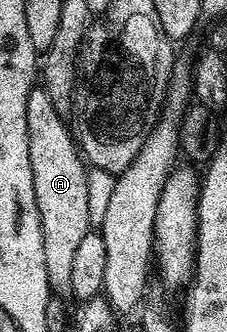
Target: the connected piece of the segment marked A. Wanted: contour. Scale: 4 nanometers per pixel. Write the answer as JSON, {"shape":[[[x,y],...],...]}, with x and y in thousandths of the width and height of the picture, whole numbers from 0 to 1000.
{"shape":[[[150,265],[119,289],[119,470],[137,482],[137,542],[154,554],[154,614],[181,666],[189,783],[207,795],[216,870],[304,880],[330,756],[366,711],[401,699],[383,651],[383,500],[211,280],[229,283],[211,268]]]}

